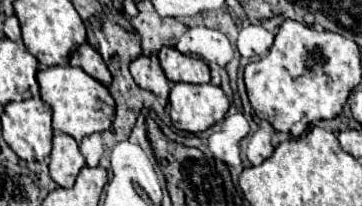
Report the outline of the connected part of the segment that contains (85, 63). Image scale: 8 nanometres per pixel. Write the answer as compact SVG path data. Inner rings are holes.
M82 44L70 58L70 66L78 66L82 68L86 74L90 74L94 80L98 80L104 86L110 86L112 76L102 60L102 56L90 46L90 44Z

